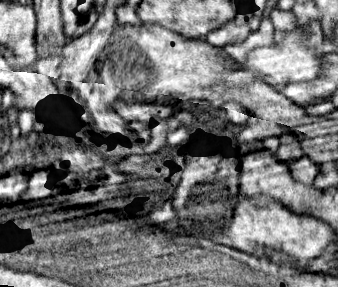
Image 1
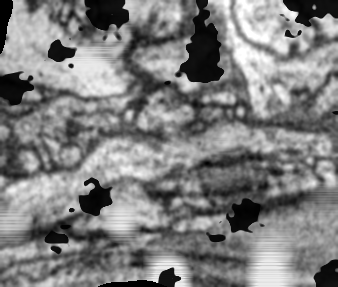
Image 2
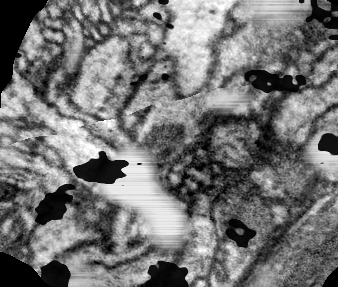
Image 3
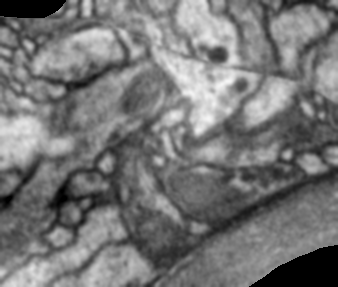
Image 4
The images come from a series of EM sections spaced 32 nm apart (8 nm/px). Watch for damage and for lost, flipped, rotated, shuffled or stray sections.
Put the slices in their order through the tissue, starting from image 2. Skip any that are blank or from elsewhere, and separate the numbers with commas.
2, 3, 4, 1

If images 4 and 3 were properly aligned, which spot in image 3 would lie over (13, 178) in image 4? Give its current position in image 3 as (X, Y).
(234, 16)

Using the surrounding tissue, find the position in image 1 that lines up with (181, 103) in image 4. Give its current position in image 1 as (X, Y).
(122, 102)

